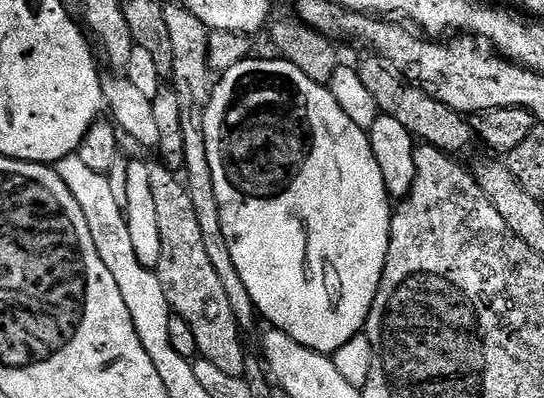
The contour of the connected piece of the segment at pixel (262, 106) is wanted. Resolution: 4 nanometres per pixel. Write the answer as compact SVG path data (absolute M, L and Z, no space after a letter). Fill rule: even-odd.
M258 75L258 79L242 79L242 83L238 83L238 99L230 103L230 155L222 151L224 185L249 203L274 203L274 199L290 195L294 183L302 179L306 163L310 163L314 156L315 141L310 123L310 106L298 83L282 79L282 75ZM238 155L242 155L242 163L234 163Z

